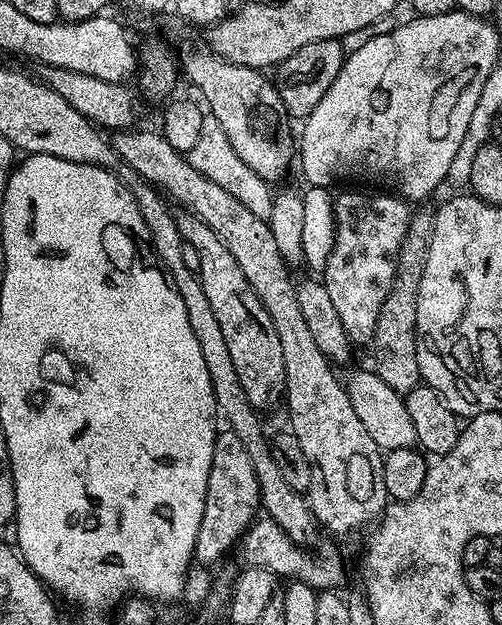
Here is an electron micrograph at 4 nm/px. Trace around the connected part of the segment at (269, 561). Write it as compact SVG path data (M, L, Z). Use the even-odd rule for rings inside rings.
M268 518L254 519L246 528L239 541L239 549L244 562L251 568L266 568L278 578L292 578L318 590L333 590L338 586L337 575L341 572L341 556L335 549L326 552L309 552L308 547L293 543L274 520Z

